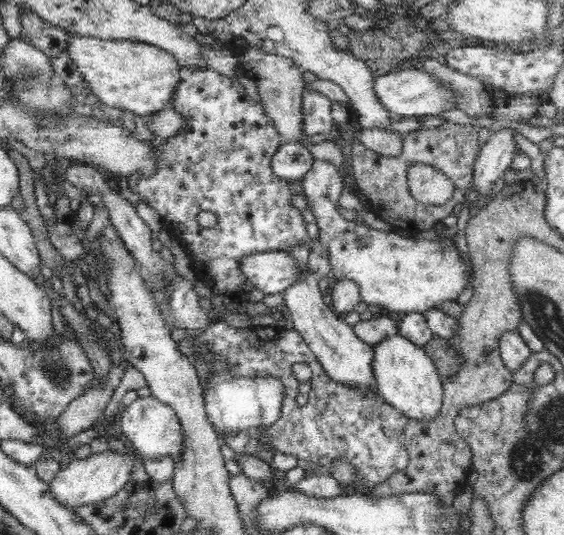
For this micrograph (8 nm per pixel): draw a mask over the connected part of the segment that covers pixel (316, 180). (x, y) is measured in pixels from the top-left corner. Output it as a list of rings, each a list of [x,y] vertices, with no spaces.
[[[316,160],[301,179],[306,206],[316,217],[319,240],[328,247],[330,270],[336,281],[352,279],[358,283],[361,300],[370,305],[382,305],[382,310],[408,314],[424,313],[443,302],[457,300],[468,286],[472,261],[464,259],[456,247],[444,247],[438,239],[416,240],[396,232],[376,230],[370,226],[348,222],[338,212],[343,192],[343,178],[330,161]]]

